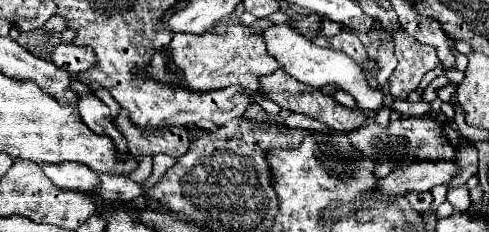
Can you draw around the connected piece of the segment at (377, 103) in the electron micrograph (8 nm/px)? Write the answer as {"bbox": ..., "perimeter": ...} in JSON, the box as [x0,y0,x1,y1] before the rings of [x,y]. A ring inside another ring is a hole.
{"bbox":[263,23,383,109],"perimeter":[[[285,23],[271,25],[271,27],[263,29],[263,39],[265,39],[267,51],[271,53],[271,57],[275,57],[275,61],[279,61],[281,67],[291,77],[295,77],[297,81],[301,81],[305,85],[311,85],[315,89],[321,89],[325,85],[339,85],[343,91],[347,91],[349,95],[353,95],[353,99],[357,101],[357,105],[361,109],[379,109],[381,107],[383,91],[369,87],[367,81],[365,81],[365,73],[361,71],[361,67],[351,57],[347,57],[345,53],[331,51],[331,49],[325,49],[325,47],[317,47],[315,43],[311,43],[303,35],[295,33]]]}

